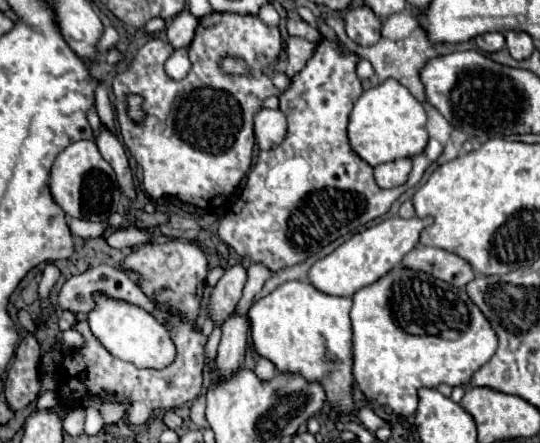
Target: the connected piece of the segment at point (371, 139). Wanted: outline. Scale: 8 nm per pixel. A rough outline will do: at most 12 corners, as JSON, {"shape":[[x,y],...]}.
{"shape":[[396,79],[370,87],[348,123],[372,167],[426,149],[424,105]]}

